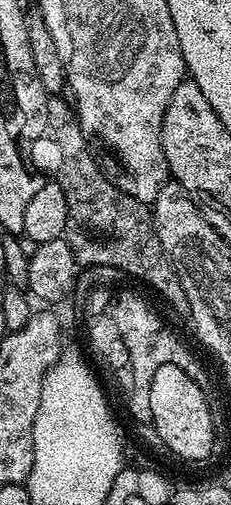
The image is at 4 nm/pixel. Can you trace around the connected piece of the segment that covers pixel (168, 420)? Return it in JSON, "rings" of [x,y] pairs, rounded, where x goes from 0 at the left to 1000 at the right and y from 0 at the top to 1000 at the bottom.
{"rings":[[[766,721],[688,725],[654,749],[654,848],[784,911],[887,911],[918,905],[931,846],[892,770],[861,766]]]}

